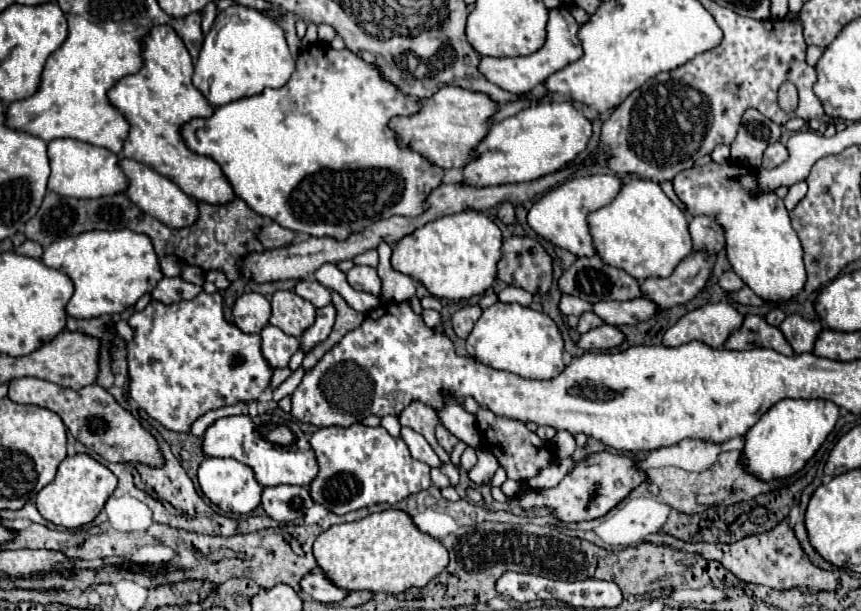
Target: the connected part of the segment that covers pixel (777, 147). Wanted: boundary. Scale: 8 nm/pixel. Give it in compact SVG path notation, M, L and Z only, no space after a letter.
M773 142L767 146L767 150L763 152L763 162L761 166L765 170L771 170L771 168L777 168L779 164L783 164L787 160L787 148L781 144L781 142Z

